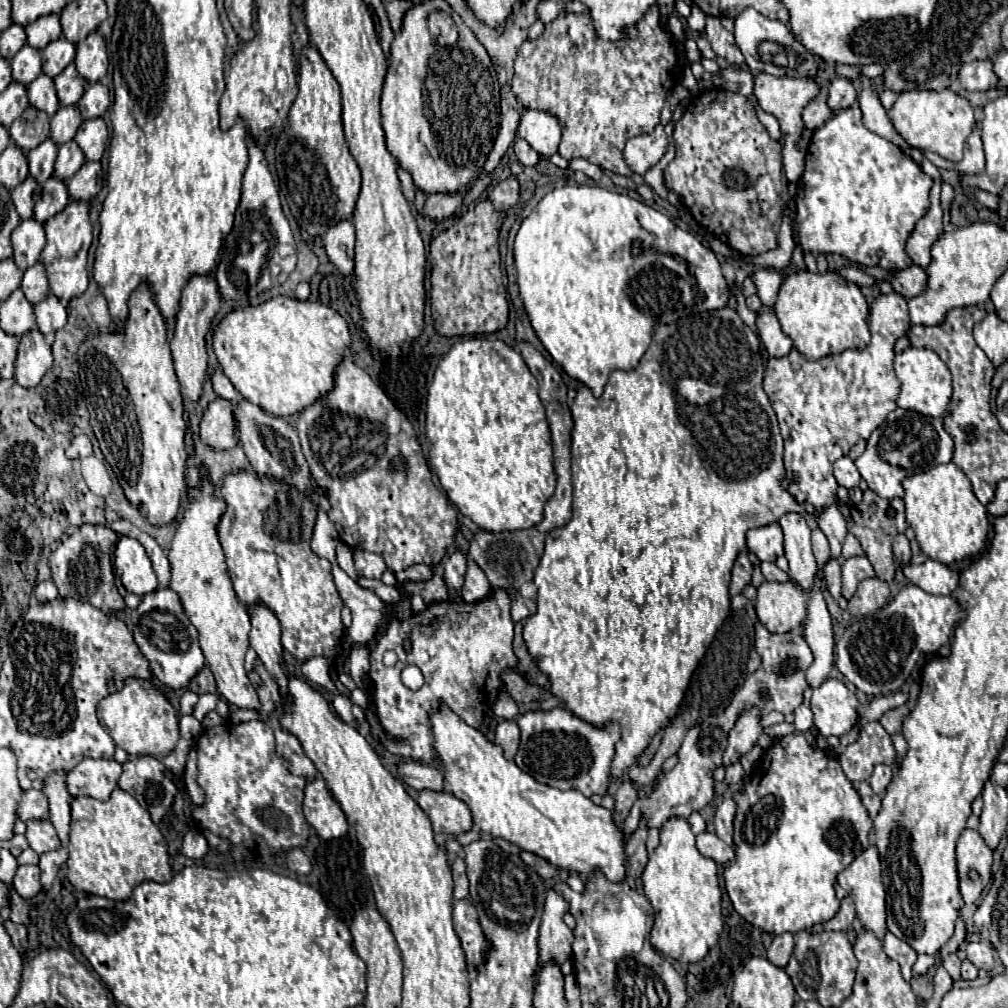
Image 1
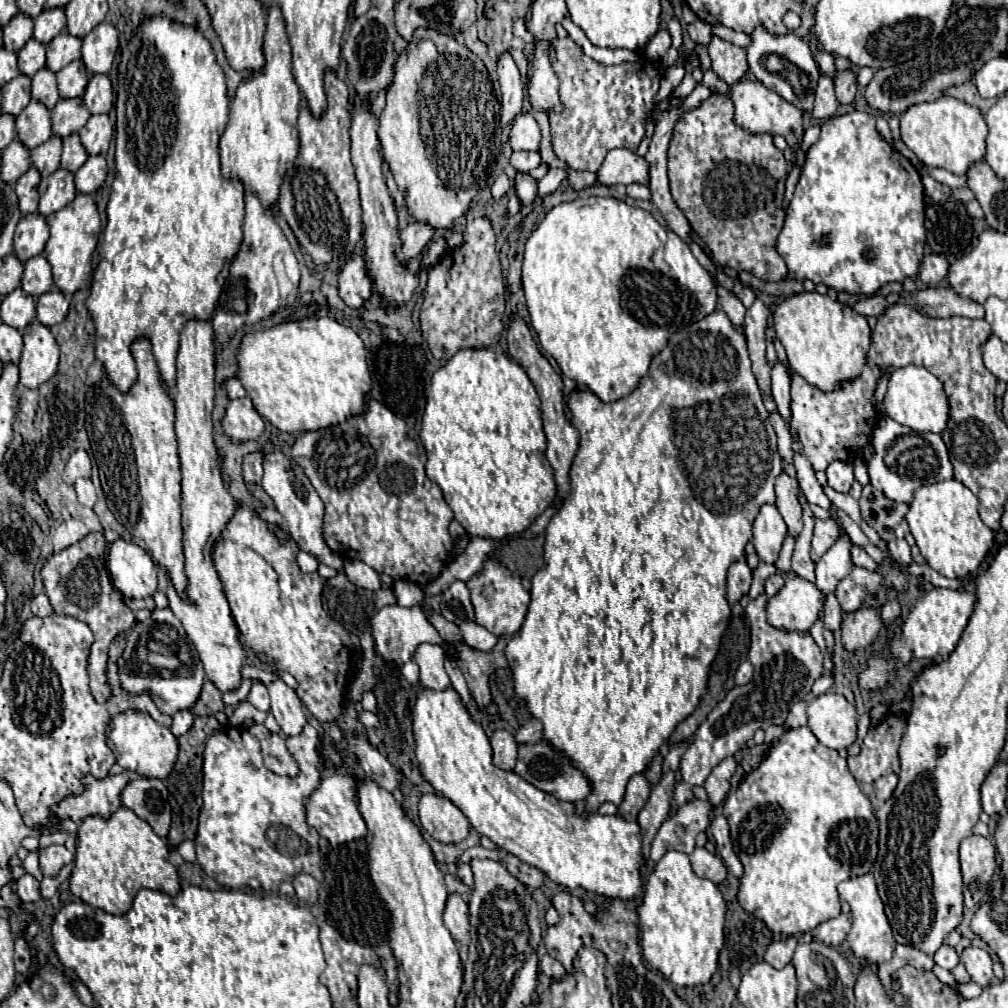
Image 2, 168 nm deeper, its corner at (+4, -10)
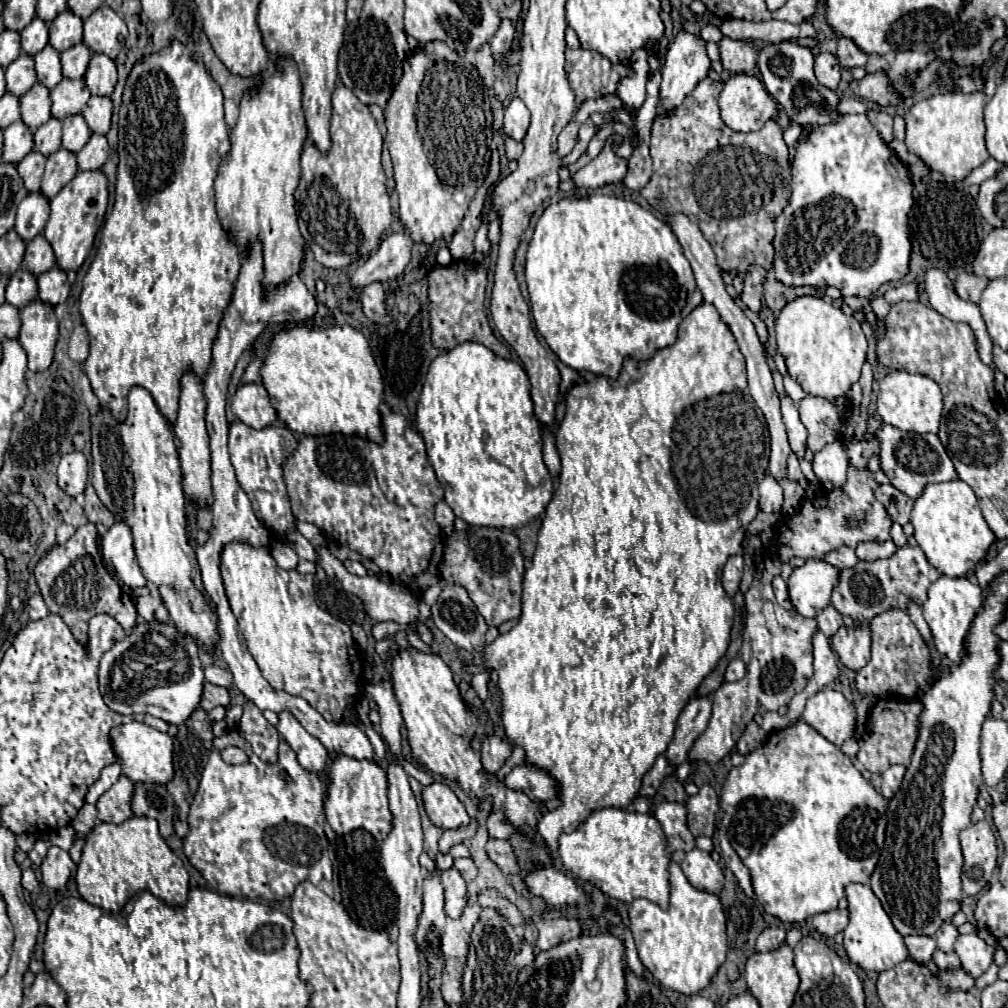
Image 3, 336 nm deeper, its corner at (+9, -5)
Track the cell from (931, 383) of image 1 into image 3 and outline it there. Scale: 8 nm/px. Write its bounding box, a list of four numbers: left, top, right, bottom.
[878,372,942,434]

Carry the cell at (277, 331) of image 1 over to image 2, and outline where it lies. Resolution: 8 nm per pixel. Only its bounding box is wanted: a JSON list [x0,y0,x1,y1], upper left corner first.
[235,317,371,433]

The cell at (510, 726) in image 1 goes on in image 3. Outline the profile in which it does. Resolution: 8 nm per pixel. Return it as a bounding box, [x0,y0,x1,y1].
[482,736,512,774]

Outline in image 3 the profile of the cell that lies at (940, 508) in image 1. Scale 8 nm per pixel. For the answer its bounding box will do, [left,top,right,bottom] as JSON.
[912,480,996,578]

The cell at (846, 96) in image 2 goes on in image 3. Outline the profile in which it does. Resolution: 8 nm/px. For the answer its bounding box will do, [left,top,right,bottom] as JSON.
[838,38,868,68]

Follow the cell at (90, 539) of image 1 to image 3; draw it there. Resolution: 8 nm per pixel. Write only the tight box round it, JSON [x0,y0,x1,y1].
[34,524,138,642]

